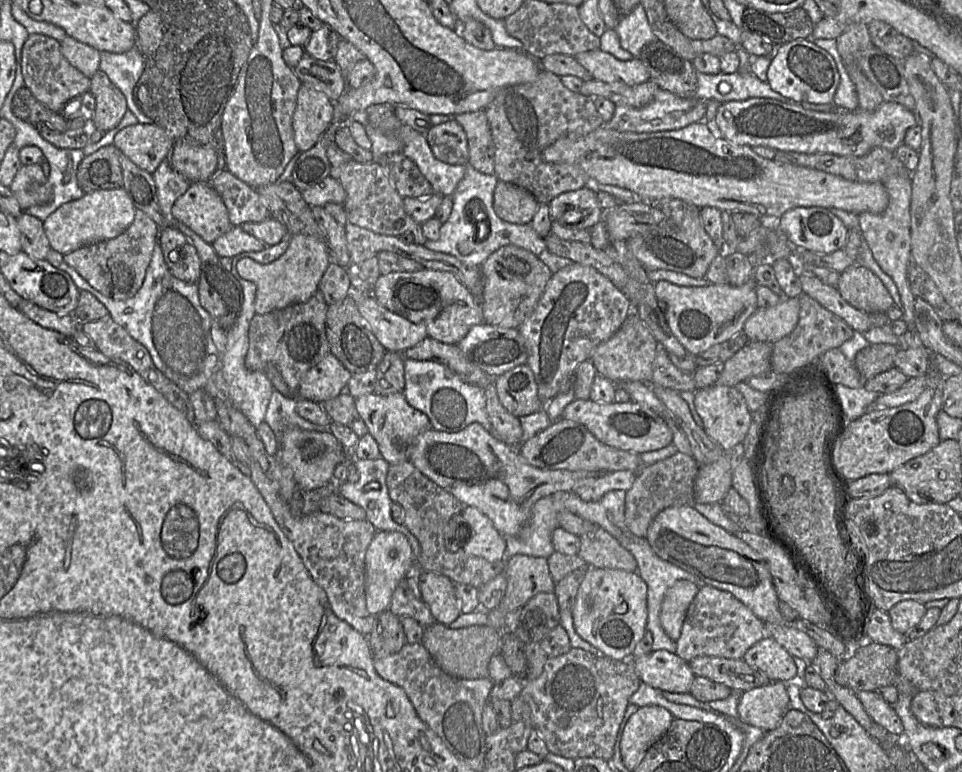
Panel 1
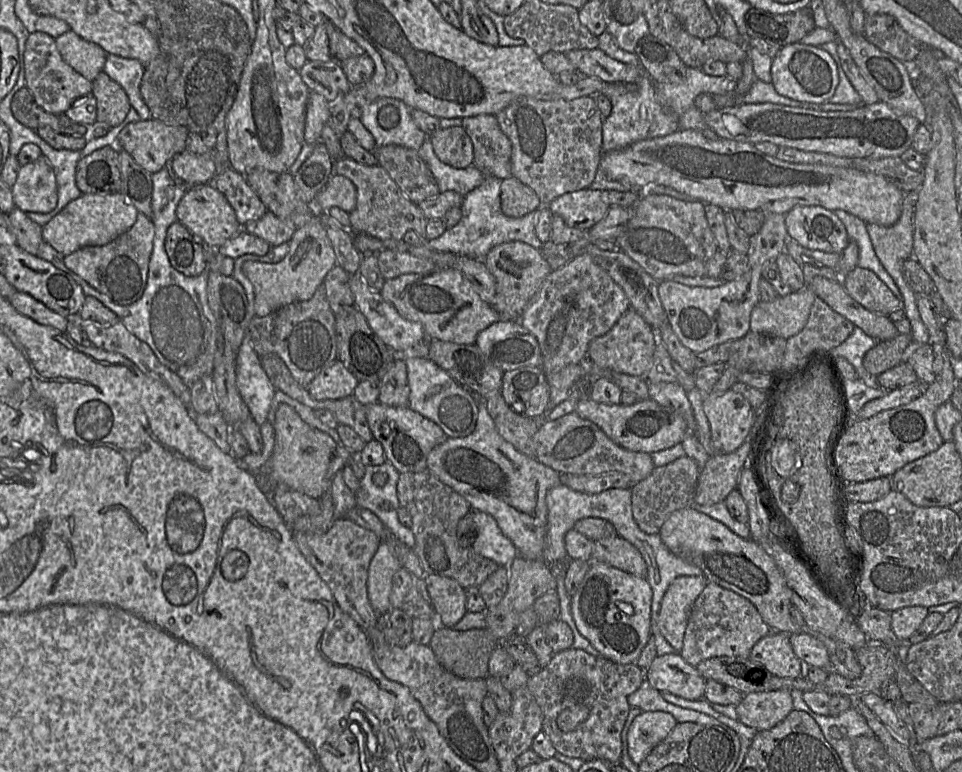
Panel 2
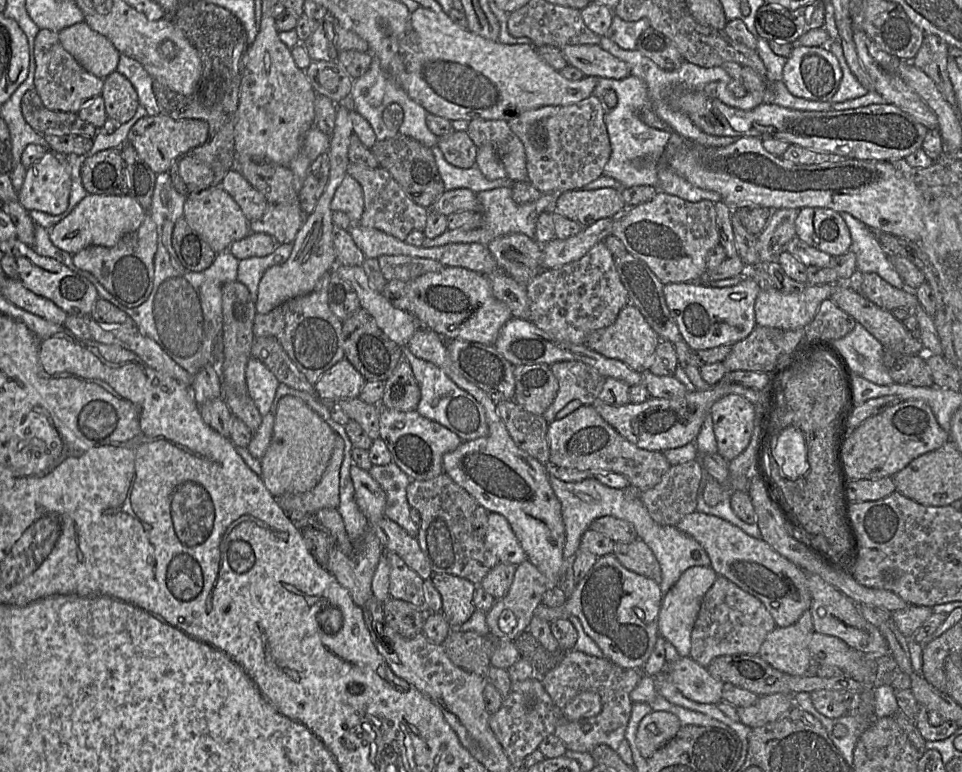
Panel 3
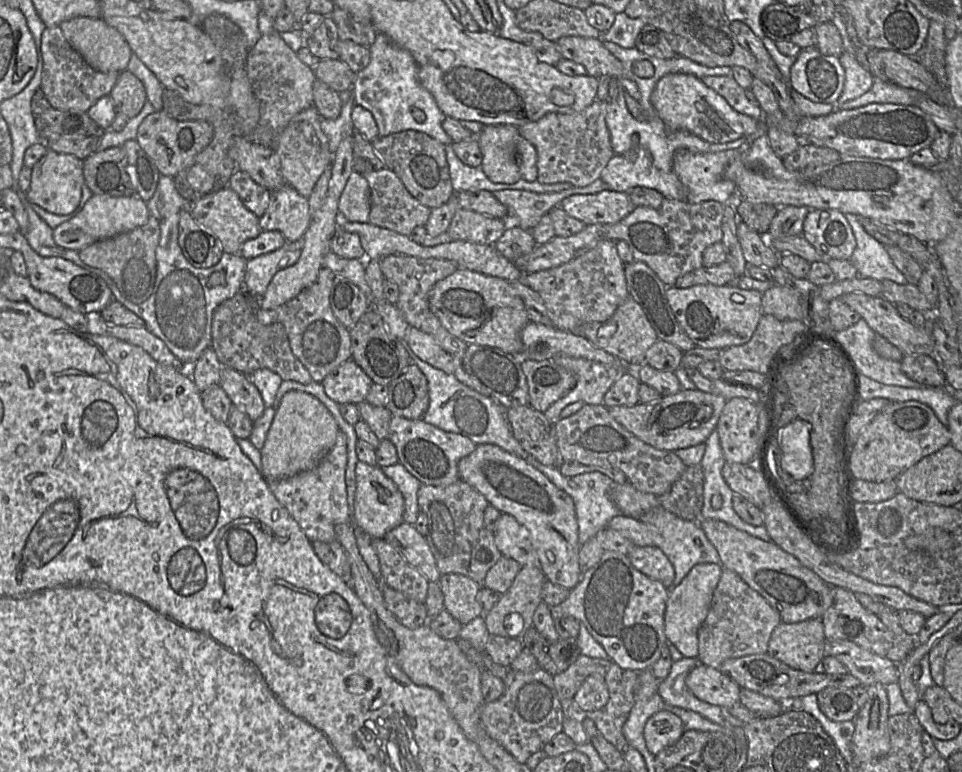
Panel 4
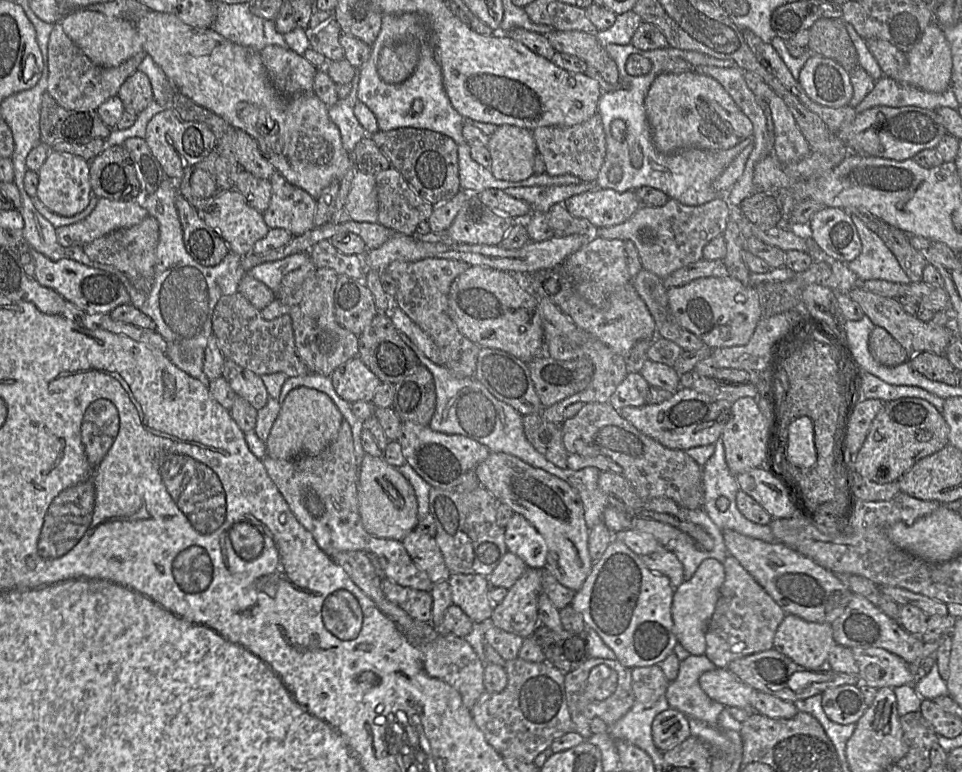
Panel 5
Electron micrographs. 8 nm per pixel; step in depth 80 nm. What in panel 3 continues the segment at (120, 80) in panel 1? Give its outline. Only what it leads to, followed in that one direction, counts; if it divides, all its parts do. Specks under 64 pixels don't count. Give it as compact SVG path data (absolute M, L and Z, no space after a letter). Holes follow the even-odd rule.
M120 54L116 72L131 82L137 92L139 103L145 108L148 116L152 117L160 113L152 89L153 79L139 62Z

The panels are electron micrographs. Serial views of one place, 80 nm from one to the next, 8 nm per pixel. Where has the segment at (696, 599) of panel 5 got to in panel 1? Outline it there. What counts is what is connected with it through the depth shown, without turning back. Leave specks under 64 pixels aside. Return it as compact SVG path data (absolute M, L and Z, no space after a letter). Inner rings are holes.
M681 579L665 592L660 608L660 622L665 633L675 642L680 637L687 610L700 586Z

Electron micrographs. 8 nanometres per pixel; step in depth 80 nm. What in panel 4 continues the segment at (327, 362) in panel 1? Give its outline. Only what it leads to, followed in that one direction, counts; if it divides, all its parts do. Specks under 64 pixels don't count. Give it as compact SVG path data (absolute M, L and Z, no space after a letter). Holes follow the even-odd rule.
M353 359L341 363L321 381L327 396L338 404L365 401L373 383Z

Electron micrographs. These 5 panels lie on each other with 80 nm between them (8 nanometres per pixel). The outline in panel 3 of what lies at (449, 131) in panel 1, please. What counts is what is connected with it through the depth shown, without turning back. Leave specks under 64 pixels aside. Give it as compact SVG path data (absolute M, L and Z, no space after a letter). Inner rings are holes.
M454 130L438 137L437 146L453 166L468 169L476 165L478 147L466 131Z

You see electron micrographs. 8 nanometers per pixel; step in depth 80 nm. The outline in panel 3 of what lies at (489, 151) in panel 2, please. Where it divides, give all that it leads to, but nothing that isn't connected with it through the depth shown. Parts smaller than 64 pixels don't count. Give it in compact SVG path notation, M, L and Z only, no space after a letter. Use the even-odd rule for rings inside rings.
M472 119L469 121L467 133L478 148L487 143L494 146L507 178L514 182L528 181L524 145L507 121Z

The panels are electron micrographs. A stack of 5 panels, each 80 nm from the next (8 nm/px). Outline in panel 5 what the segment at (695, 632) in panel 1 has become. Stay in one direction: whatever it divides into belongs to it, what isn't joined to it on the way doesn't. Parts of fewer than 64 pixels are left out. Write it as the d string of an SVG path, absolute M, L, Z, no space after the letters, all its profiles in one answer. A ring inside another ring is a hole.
M728 555L723 565L725 579L706 631L704 653L719 669L735 659L772 649L776 630L787 615L736 558Z

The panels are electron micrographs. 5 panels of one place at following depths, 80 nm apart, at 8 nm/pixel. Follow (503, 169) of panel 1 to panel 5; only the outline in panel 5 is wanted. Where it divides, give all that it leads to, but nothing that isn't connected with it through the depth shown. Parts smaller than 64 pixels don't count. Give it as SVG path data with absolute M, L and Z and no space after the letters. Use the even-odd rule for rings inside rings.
M597 112L586 121L573 126L542 126L532 131L539 154L550 176L570 174L582 182L594 182L606 157L606 136Z

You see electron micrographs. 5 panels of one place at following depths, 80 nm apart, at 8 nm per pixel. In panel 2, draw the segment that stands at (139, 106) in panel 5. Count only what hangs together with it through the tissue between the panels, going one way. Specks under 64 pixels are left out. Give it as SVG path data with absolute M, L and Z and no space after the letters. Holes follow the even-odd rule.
M103 71L92 83L92 95L97 103L96 123L110 128L120 125L132 108L125 90Z

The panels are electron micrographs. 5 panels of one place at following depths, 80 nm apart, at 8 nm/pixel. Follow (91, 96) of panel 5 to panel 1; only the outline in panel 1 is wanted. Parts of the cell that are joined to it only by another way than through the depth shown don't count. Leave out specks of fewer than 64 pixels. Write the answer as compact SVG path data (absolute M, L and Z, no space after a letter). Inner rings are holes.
M30 34L21 53L21 71L24 85L30 89L35 98L53 112L60 113L62 106L70 99L89 92L90 79L74 68L61 52L60 42L43 34Z

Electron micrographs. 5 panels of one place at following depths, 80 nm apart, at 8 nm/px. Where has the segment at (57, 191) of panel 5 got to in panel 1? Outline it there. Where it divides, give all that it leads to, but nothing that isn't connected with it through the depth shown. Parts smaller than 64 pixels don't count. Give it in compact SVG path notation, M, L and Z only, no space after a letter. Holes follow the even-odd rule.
M40 163L21 165L9 188L23 212L31 206L45 205L53 200L52 186Z

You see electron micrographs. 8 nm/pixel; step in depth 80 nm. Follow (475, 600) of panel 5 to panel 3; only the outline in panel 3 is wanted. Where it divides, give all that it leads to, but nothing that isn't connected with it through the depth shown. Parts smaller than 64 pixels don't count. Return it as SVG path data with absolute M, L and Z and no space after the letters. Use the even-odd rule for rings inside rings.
M434 574L431 578L442 598L442 610L452 628L466 622L473 612L473 594L477 586L467 579L450 574Z

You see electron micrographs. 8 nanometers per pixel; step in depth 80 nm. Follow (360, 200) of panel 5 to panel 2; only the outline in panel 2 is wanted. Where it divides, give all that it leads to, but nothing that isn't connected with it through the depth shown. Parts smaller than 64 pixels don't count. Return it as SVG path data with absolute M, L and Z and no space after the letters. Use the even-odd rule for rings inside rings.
M334 174L317 195L314 207L322 212L338 207L350 213L354 210L356 201L356 187L353 182L345 176Z

